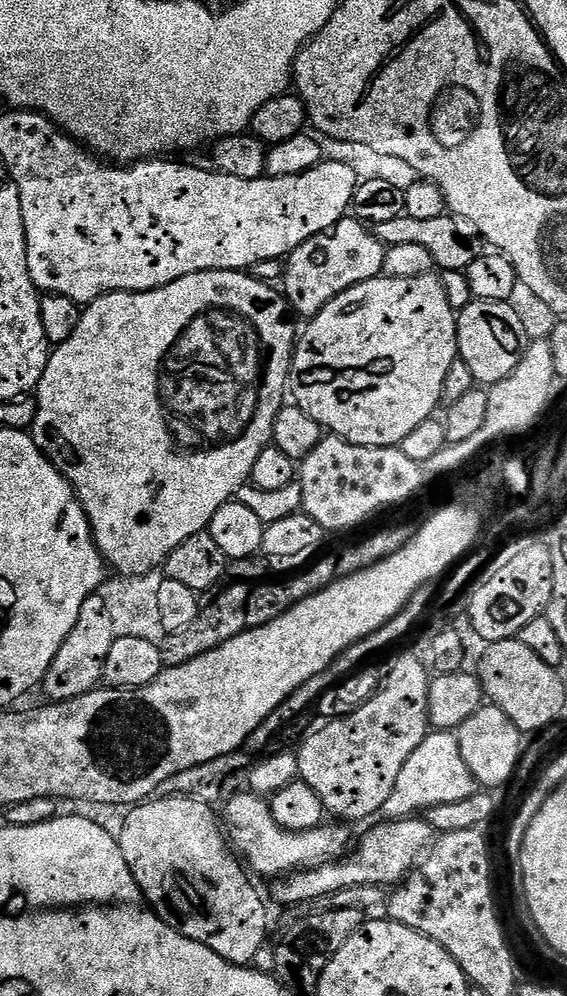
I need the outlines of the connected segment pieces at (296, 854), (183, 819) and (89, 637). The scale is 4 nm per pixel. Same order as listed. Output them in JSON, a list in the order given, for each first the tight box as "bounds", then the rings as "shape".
[{"bounds":[222,791,354,878],"shape":[[[243,791],[238,793],[228,805],[227,803],[223,805],[225,808],[224,816],[222,812],[222,824],[231,847],[239,853],[243,863],[253,873],[256,871],[260,876],[279,878],[288,875],[289,872],[317,868],[349,851],[354,840],[354,835],[352,836],[351,830],[348,829],[351,827],[340,822],[325,822],[320,827],[305,832],[291,832],[278,826],[278,822],[274,822],[272,806],[267,799],[251,791]]]},{"bounds":[119,796,269,966],"shape":[[[177,796],[168,800],[152,798],[141,802],[125,815],[125,829],[119,840],[120,849],[148,907],[160,919],[186,938],[202,942],[214,950],[214,954],[226,958],[226,962],[248,966],[254,954],[258,954],[258,949],[269,939],[268,908],[259,890],[248,881],[249,873],[230,847],[217,813],[215,816],[212,812],[215,811],[209,805]]]},{"bounds":[42,594,115,702],"shape":[[[99,594],[86,598],[86,602],[82,602],[78,622],[74,622],[74,630],[66,634],[66,642],[62,642],[58,654],[54,654],[54,662],[50,662],[50,670],[46,670],[44,675],[42,687],[47,699],[52,702],[73,700],[101,687],[106,654],[110,654],[110,646],[114,646],[115,641],[113,623],[110,622],[103,598]]]}]

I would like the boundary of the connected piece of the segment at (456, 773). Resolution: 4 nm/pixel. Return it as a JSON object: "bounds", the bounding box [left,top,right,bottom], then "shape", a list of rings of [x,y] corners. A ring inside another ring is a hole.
{"bounds":[383,730,477,820],"shape":[[[432,730],[422,746],[418,746],[418,750],[406,758],[406,766],[402,766],[398,782],[394,782],[390,798],[386,798],[383,815],[390,820],[407,820],[427,813],[434,806],[446,806],[446,802],[462,802],[462,798],[470,798],[470,794],[477,790],[474,774],[470,774],[470,766],[466,766],[466,758],[462,758],[462,746],[456,732]]]}

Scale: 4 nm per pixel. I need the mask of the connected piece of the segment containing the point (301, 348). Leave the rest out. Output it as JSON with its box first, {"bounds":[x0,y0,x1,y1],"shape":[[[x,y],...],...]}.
{"bounds":[290,274,458,448],"shape":[[[433,274],[431,276],[423,276],[422,278],[390,278],[386,275],[376,276],[372,280],[363,281],[360,284],[354,285],[352,288],[348,288],[344,293],[338,294],[334,299],[330,301],[328,305],[324,307],[316,316],[311,317],[307,321],[308,329],[299,333],[296,350],[292,354],[292,374],[290,377],[290,396],[297,406],[302,410],[306,410],[306,414],[310,414],[310,418],[314,418],[314,422],[318,422],[321,429],[327,430],[333,436],[340,436],[344,440],[348,440],[351,444],[357,444],[358,446],[366,446],[367,448],[394,448],[403,445],[406,434],[411,432],[418,426],[422,426],[422,422],[433,419],[436,407],[441,407],[442,401],[440,395],[442,394],[442,382],[446,382],[446,374],[450,370],[450,366],[454,361],[458,359],[458,353],[456,351],[456,318],[458,312],[450,306],[450,302],[446,302],[446,290],[444,289],[444,281],[439,275]]]}

